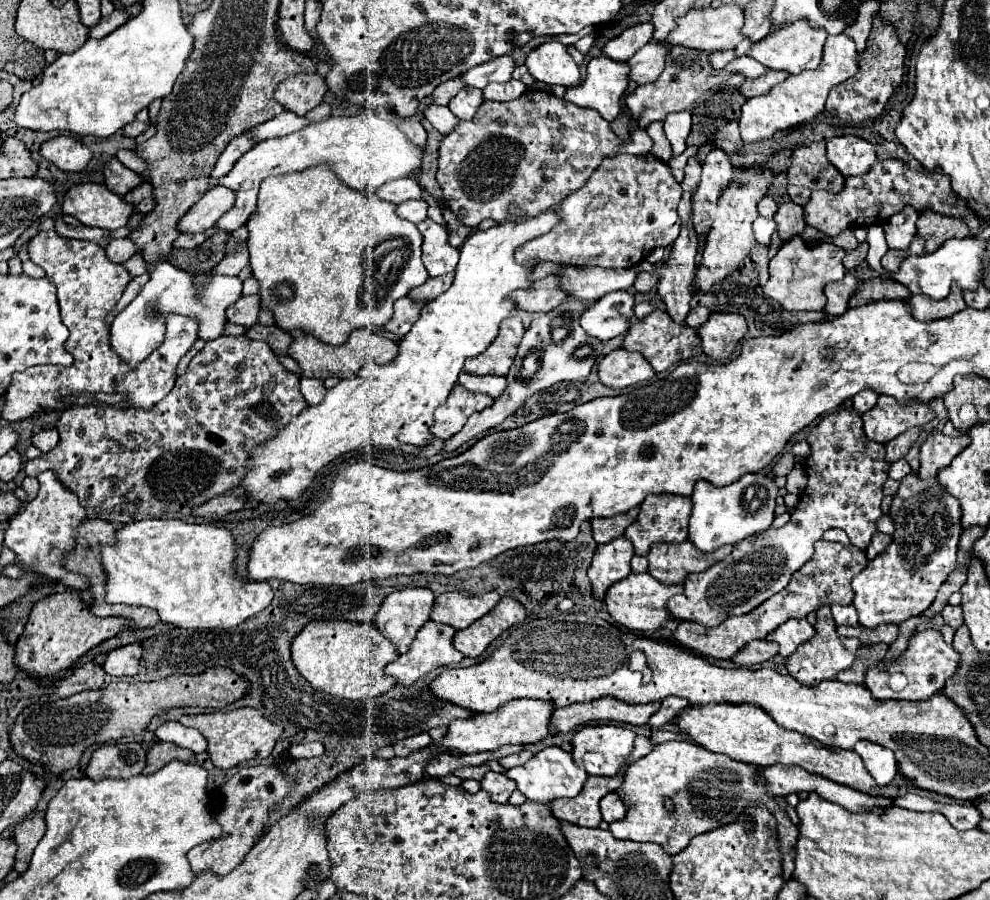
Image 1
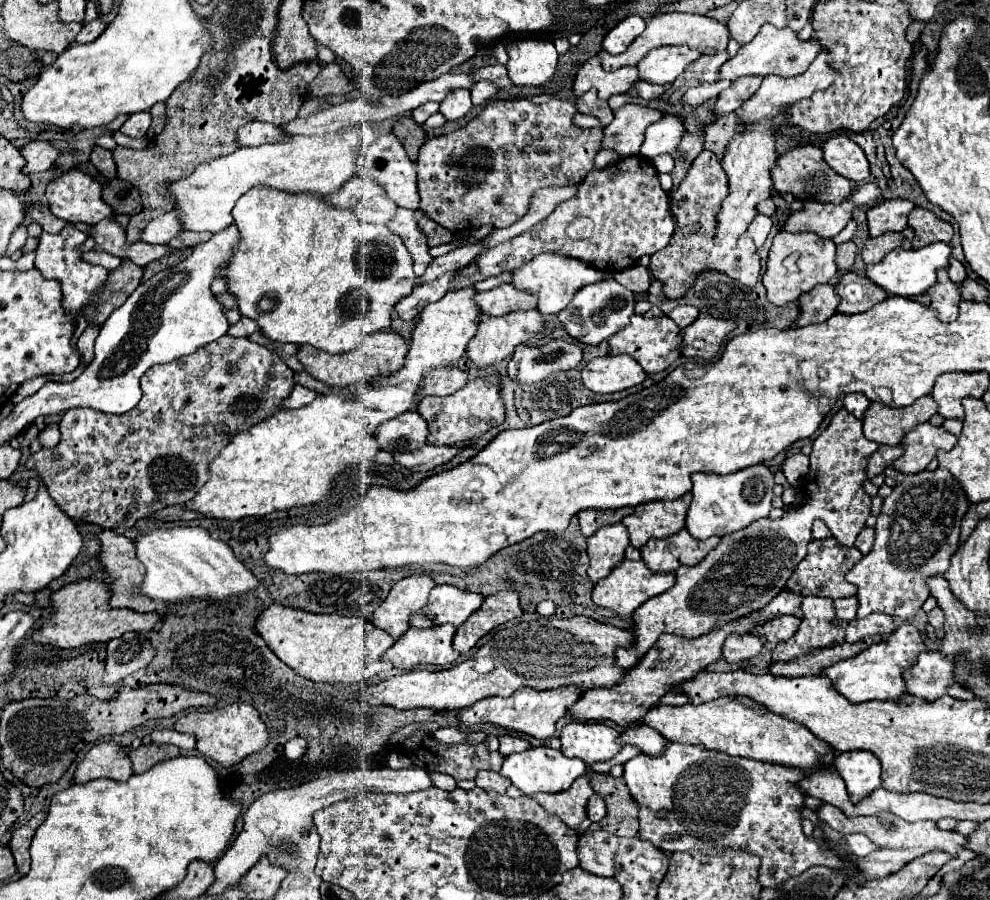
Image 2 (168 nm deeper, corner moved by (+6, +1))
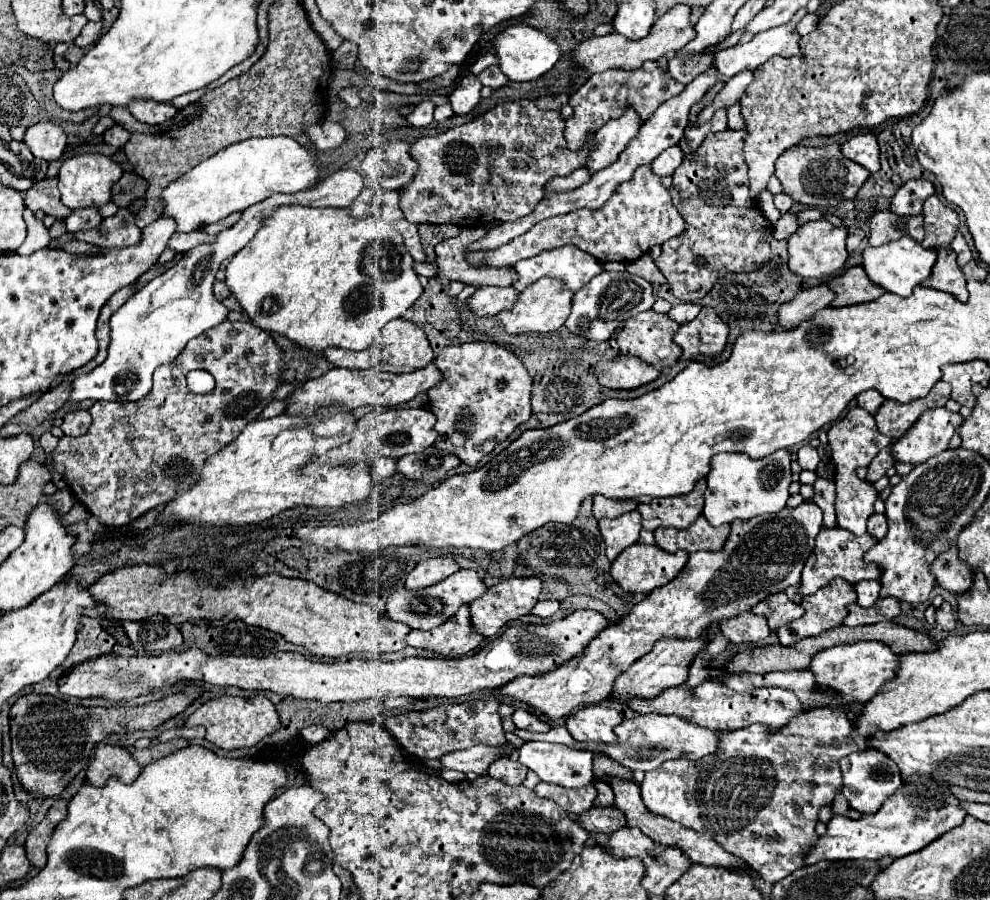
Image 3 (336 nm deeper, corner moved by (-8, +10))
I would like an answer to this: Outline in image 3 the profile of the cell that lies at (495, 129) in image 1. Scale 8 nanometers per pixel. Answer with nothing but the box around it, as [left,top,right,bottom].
[402,99,596,227]

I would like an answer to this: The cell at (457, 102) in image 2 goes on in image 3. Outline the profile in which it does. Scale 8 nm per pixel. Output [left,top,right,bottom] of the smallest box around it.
[450,75,482,115]

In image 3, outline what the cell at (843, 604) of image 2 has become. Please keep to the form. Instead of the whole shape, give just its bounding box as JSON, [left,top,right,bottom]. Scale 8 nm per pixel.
[854,581,880,607]

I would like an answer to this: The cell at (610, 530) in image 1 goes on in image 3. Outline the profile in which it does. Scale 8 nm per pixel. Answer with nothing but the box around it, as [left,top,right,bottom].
[594,495,638,519]

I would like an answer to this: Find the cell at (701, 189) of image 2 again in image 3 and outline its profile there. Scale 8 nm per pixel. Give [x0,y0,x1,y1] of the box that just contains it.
[656,129,772,303]

